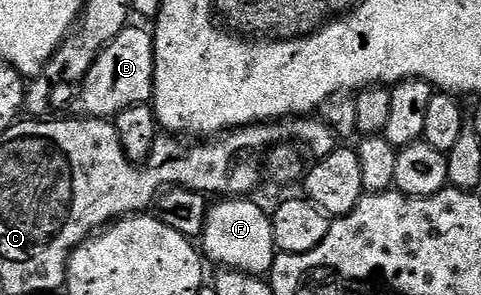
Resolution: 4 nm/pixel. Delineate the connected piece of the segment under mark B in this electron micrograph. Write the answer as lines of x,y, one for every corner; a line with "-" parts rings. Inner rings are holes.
134,25
124,27
121,34
95,58
78,91
80,105
93,119
110,120
139,103
150,104
155,94
155,41
152,32
142,31

